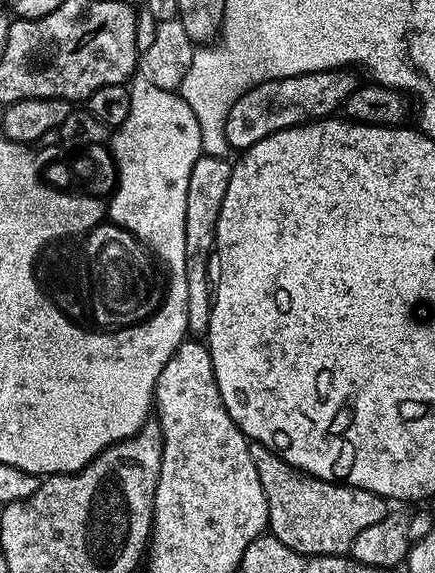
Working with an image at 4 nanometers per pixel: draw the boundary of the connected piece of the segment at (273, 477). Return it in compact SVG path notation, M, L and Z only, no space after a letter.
M251 441L249 455L255 461L263 490L267 496L267 519L270 532L282 545L304 555L343 555L357 534L385 516L384 502L365 489L346 483L323 481L294 469L278 453Z

